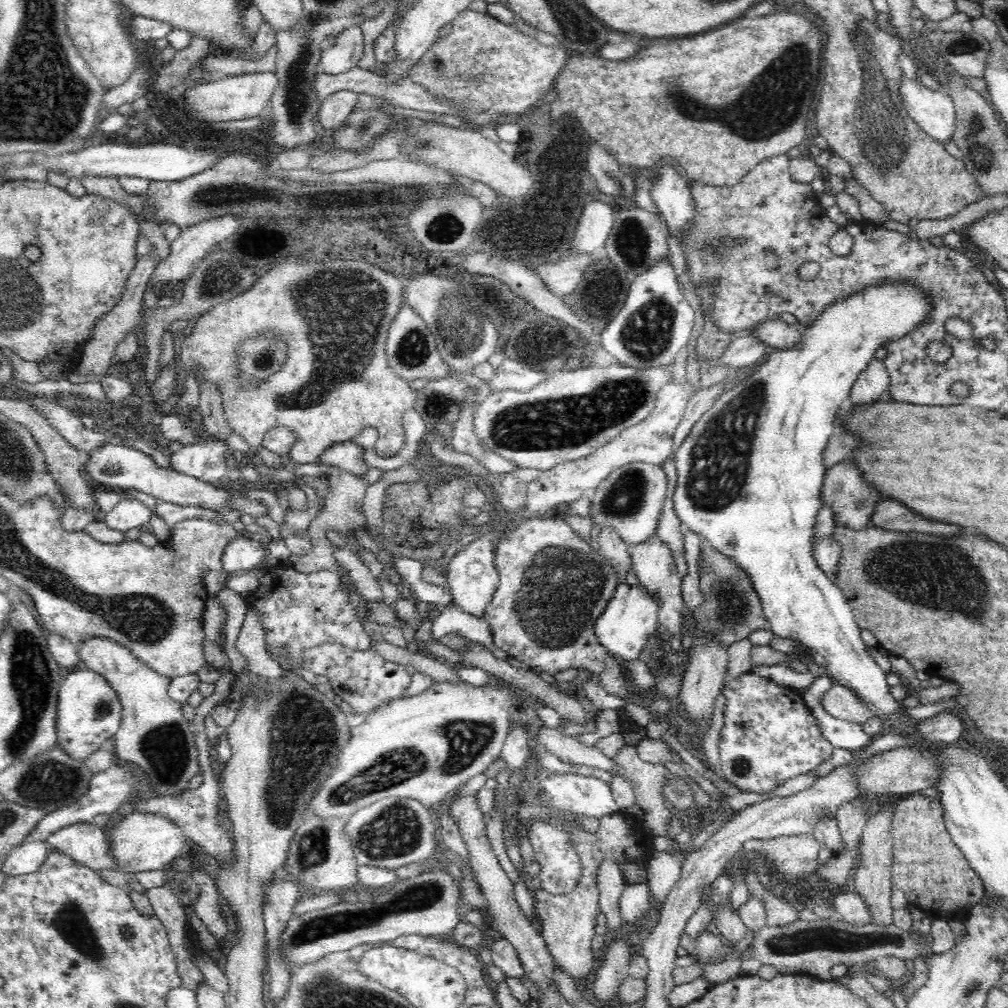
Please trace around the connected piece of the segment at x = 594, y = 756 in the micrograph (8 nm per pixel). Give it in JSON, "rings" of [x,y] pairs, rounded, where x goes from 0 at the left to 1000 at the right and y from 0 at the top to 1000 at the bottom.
{"rings":[[[538,720],[529,731],[529,738],[538,739],[558,756],[567,759],[583,759],[611,768],[609,754],[600,750],[593,742],[581,741],[571,733],[557,728],[555,724]]]}

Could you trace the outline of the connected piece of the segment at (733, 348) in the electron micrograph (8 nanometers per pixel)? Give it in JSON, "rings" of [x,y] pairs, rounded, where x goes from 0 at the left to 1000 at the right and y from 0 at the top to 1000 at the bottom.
{"rings":[[[741,332],[726,336],[726,341],[714,353],[714,364],[736,367],[740,364],[752,363],[763,345],[756,341],[749,333]]]}

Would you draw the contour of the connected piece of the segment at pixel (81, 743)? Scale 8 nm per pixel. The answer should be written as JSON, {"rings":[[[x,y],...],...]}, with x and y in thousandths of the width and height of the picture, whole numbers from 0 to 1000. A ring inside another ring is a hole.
{"rings":[[[79,662],[63,672],[56,706],[56,729],[57,739],[69,753],[86,755],[103,736],[115,729],[120,713],[121,698],[103,671]]]}

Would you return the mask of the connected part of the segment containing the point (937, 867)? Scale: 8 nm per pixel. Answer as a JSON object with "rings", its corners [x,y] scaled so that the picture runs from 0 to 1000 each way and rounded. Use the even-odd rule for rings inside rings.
{"rings":[[[911,787],[903,788],[902,791],[888,798],[885,809],[885,879],[892,881],[898,886],[902,899],[909,899],[919,909],[946,909],[960,904],[965,897],[972,895],[976,887],[976,876],[972,868],[962,860],[960,852],[951,839],[942,834],[942,828],[937,816],[937,803],[933,793],[925,793]]]}

